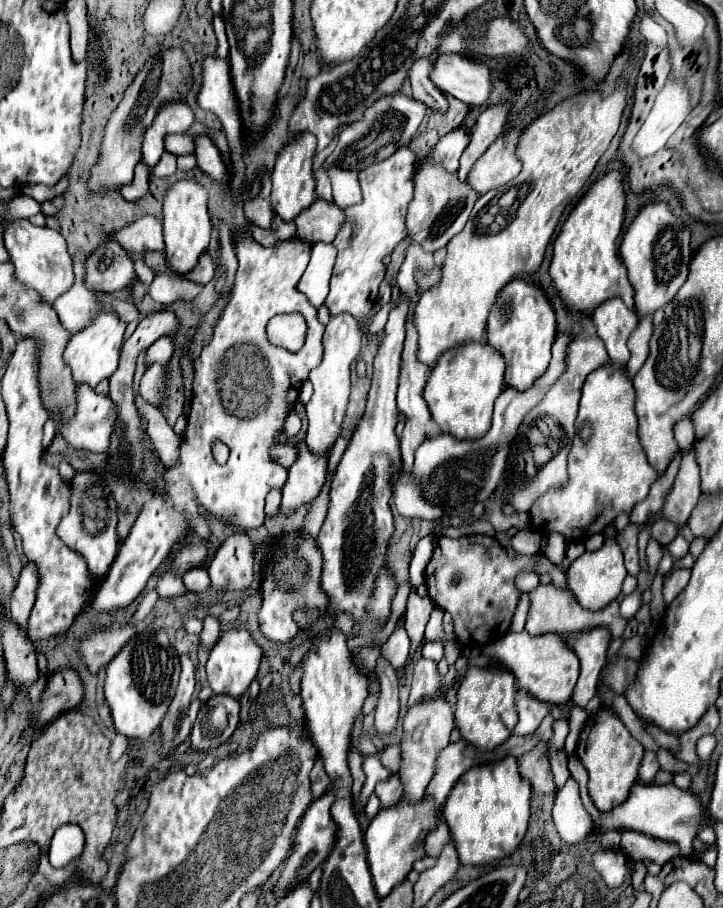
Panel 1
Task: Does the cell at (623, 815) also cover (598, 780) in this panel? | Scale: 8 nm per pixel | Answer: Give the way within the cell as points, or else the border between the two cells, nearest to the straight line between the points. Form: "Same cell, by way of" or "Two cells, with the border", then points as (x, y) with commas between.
Two cells, with the border (584, 767), (587, 769), (587, 773), (589, 773), (587, 789), (590, 800), (600, 812), (606, 813), (622, 805), (631, 792)

